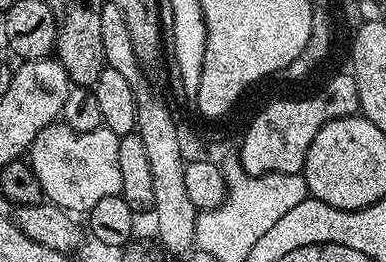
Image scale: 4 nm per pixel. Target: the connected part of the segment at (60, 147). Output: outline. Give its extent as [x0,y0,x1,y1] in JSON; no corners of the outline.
[29,123,120,215]

